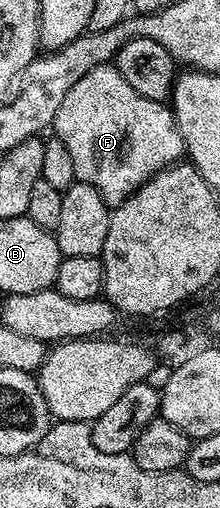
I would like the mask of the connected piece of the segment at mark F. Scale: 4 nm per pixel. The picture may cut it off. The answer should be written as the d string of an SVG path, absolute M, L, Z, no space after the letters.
M107 65L92 69L92 73L84 73L72 89L68 89L68 97L60 105L52 124L53 134L68 149L72 157L72 166L76 169L76 180L96 188L100 197L104 197L106 206L113 209L128 198L137 187L141 187L157 173L163 171L183 158L186 146L178 132L173 110L166 103L148 101L148 97L140 97L124 77L120 77L117 66Z

